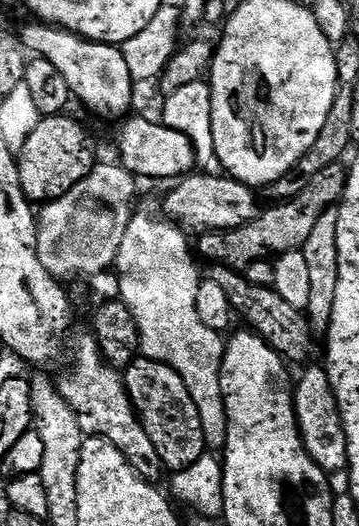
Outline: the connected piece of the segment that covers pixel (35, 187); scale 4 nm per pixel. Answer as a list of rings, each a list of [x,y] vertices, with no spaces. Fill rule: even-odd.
[[[69,114],[42,116],[41,121],[31,130],[23,150],[16,153],[19,170],[19,186],[23,194],[34,205],[44,206],[48,202],[63,198],[73,186],[78,186],[91,174],[99,157],[93,149],[93,140],[89,132]]]

